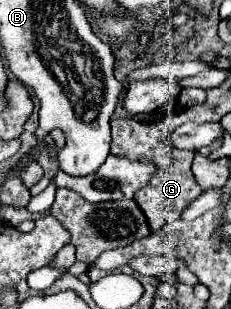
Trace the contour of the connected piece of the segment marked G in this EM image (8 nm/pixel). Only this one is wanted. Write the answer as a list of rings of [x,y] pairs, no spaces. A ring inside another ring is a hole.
[[[173,116],[153,122],[153,124],[143,124],[135,118],[117,118],[110,121],[111,126],[111,154],[115,156],[127,156],[127,158],[149,158],[155,162],[157,170],[151,176],[147,188],[139,190],[135,194],[135,202],[143,210],[151,232],[159,232],[167,222],[175,222],[183,214],[183,208],[197,198],[203,190],[195,176],[191,174],[191,162],[193,162],[193,152],[191,150],[175,150],[169,144],[169,134],[175,130],[177,122],[173,122]]]

